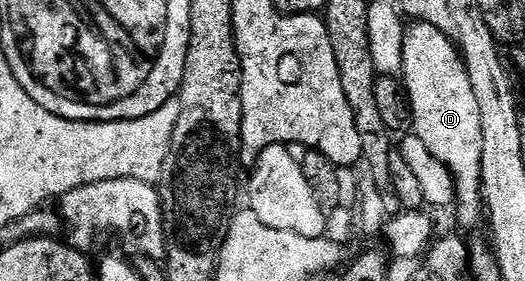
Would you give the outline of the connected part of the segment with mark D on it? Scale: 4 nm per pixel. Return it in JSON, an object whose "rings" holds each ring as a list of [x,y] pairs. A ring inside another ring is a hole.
{"rings":[[[435,26],[429,28],[429,33],[421,33],[421,37],[425,37],[425,41],[421,41],[421,37],[411,37],[408,34],[405,38],[409,41],[409,65],[413,65],[413,69],[417,69],[417,73],[413,73],[413,94],[407,97],[408,104],[417,101],[417,113],[412,116],[411,129],[415,133],[421,129],[421,134],[418,135],[419,139],[425,137],[423,143],[427,145],[427,150],[431,151],[431,155],[437,159],[441,165],[457,180],[457,197],[455,197],[455,204],[459,210],[459,221],[462,226],[473,225],[477,221],[477,216],[482,216],[483,213],[483,196],[481,184],[481,152],[483,151],[483,127],[480,126],[480,113],[479,106],[475,99],[475,92],[472,91],[471,81],[468,78],[468,71],[465,70],[465,63],[462,61],[462,54],[459,52],[458,46],[455,44],[454,38],[448,32],[437,29]]]}

